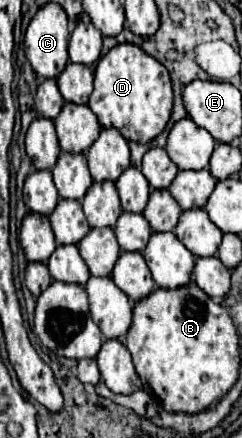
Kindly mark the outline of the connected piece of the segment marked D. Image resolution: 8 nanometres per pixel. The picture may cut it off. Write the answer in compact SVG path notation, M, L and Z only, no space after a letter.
M122 42L110 48L96 66L94 92L90 94L88 106L98 116L102 128L118 128L126 140L150 142L168 124L172 112L172 80L154 56L144 52L140 46Z

